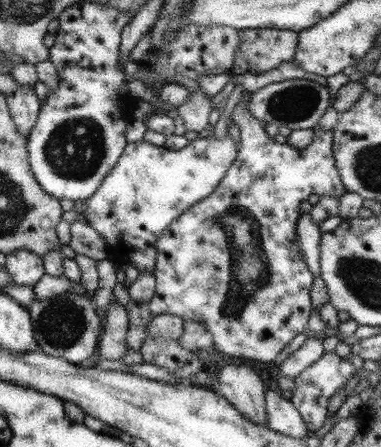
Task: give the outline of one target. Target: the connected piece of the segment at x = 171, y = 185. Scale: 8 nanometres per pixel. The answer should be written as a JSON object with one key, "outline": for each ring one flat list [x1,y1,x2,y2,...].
{"outline":[[229,135,221,138,196,138,179,150,170,150,164,145,156,146,145,140,128,143,113,169,109,170,101,185,97,187,97,192,84,201,87,223,105,239,114,262,131,262,139,274,154,273,158,255,156,244,162,232,189,207,201,202,217,189,217,185,235,161,237,152,238,143]]}

